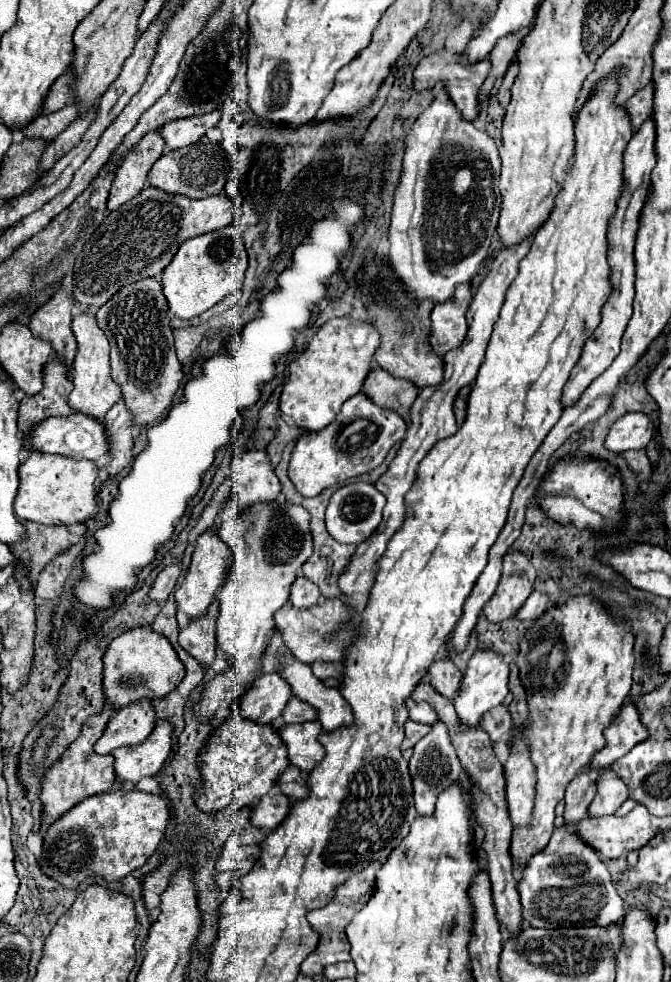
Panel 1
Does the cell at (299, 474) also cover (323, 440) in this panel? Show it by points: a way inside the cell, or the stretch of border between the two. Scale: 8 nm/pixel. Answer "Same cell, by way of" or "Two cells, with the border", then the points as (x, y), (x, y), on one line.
Same cell, by way of (313, 463)

